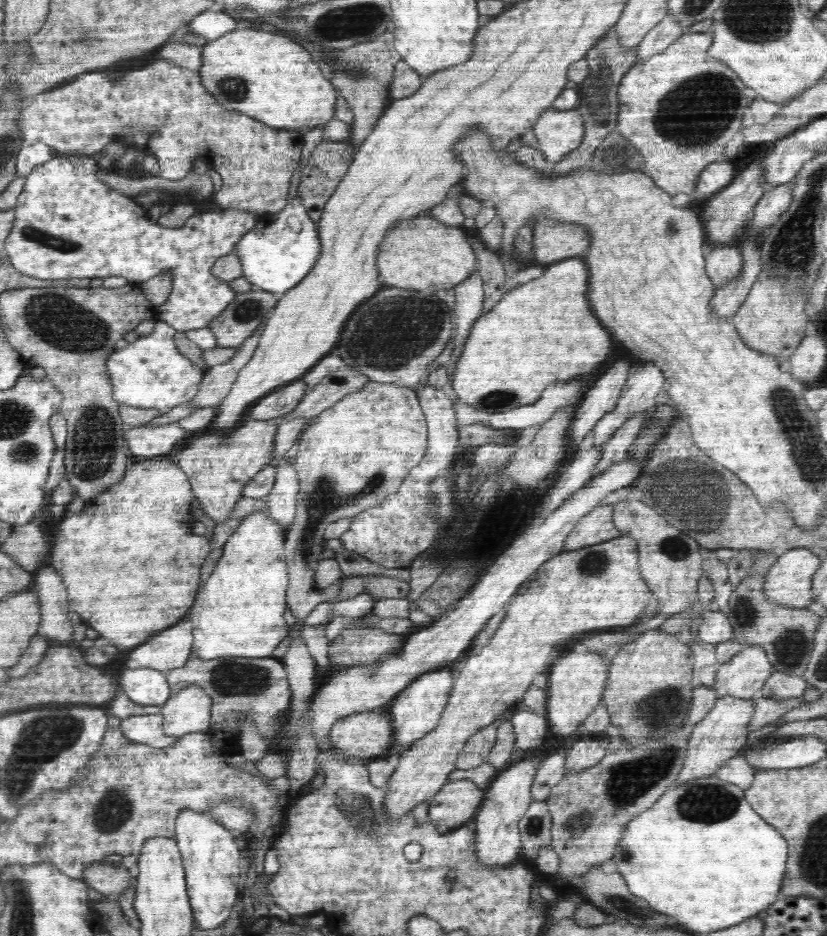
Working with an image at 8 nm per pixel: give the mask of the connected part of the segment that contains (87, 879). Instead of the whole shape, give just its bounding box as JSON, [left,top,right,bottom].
[82,862,135,899]

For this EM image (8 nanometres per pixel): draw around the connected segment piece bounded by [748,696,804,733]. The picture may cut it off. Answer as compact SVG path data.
M757 696L754 702L754 714L752 714L752 720L748 724L748 731L750 733L774 723L789 711L802 706L804 704L804 698L795 697L786 701L776 701Z

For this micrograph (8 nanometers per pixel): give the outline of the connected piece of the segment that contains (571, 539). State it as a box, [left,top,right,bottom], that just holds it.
[563,504,622,550]

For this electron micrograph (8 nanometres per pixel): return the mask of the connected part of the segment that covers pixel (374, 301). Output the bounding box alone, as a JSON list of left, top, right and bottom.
[334,288,452,387]

